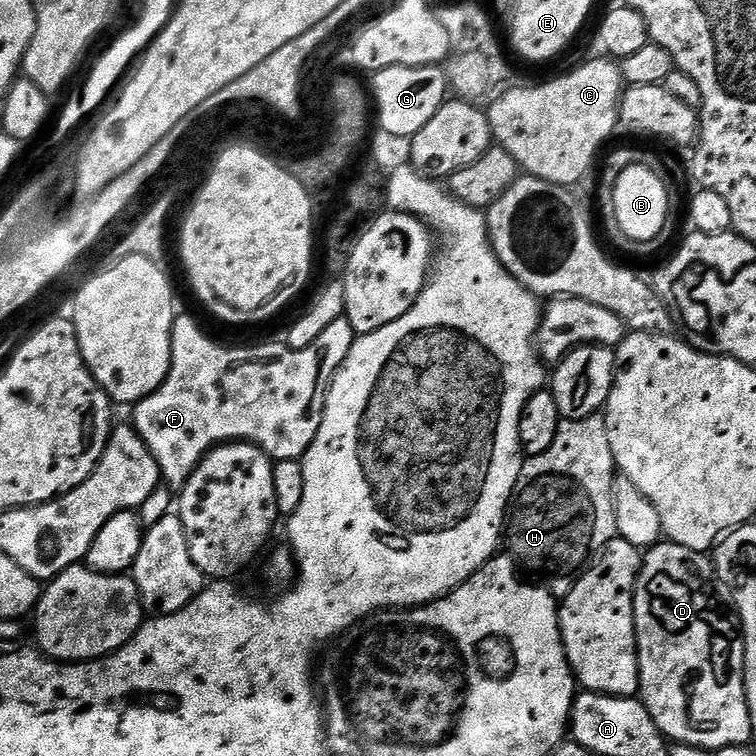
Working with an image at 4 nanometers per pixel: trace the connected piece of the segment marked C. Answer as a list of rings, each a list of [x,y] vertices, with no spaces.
[[[603,59],[592,60],[549,84],[536,84],[533,88],[509,87],[491,101],[492,109],[487,109],[486,115],[495,143],[505,148],[527,175],[537,176],[551,184],[576,186],[591,170],[596,155],[598,160],[600,147],[611,138],[612,131],[617,131],[620,102],[626,87],[621,65],[615,59]]]

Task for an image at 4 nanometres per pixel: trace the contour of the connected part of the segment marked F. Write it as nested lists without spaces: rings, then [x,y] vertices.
[[[184,314],[177,315],[172,324],[172,365],[168,371],[168,376],[162,382],[162,386],[158,386],[158,390],[154,390],[146,399],[139,400],[134,405],[133,412],[136,413],[130,417],[137,434],[142,438],[142,442],[146,442],[150,454],[154,454],[154,462],[158,462],[163,483],[172,490],[183,488],[192,471],[200,465],[204,456],[218,444],[230,444],[233,442],[257,444],[267,456],[272,457],[273,461],[300,460],[303,458],[306,450],[310,450],[314,438],[318,438],[318,426],[322,426],[322,418],[326,410],[326,398],[332,385],[332,379],[336,376],[336,371],[342,366],[342,362],[346,362],[357,335],[357,332],[350,326],[350,322],[346,318],[342,318],[338,322],[333,322],[314,342],[310,342],[310,346],[306,346],[306,350],[294,350],[289,348],[287,343],[284,342],[280,342],[280,344],[260,344],[257,348],[227,348],[224,344],[215,344],[196,325],[194,317],[184,316]]]

